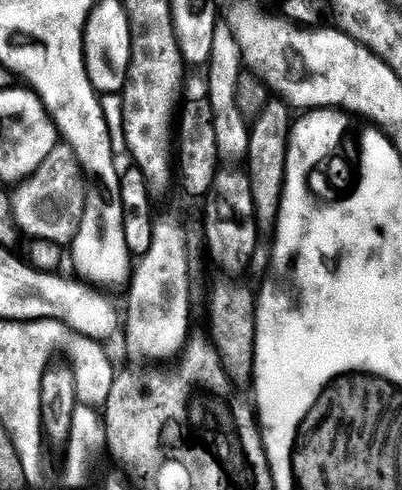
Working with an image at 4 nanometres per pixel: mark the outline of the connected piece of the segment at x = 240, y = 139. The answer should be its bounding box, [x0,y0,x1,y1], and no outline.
[207,21,249,168]

